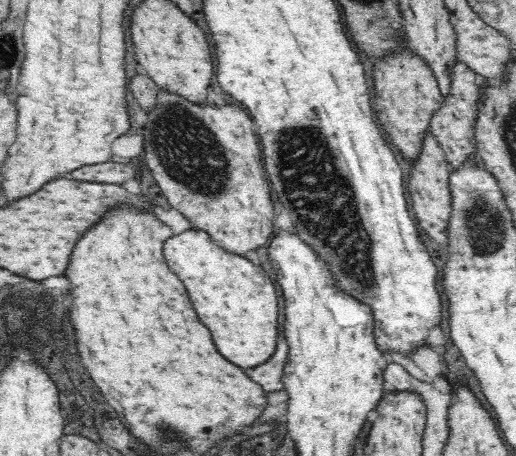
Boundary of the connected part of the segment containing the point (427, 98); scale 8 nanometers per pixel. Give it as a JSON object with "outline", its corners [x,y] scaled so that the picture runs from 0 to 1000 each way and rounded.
{"outline":[[[775,103],[752,123],[736,127],[723,145],[725,230],[738,281],[775,329],[779,342],[800,357],[814,338],[822,296],[831,285],[831,268],[845,239],[860,224],[849,193],[849,178],[826,134],[816,132],[795,103]]]}

